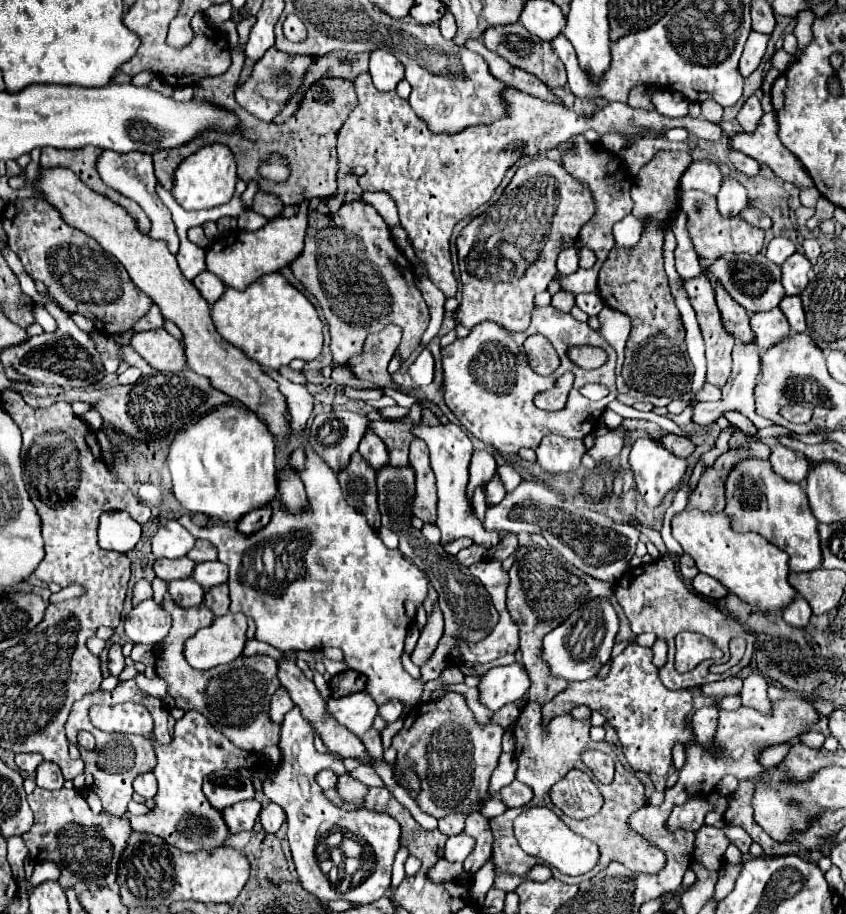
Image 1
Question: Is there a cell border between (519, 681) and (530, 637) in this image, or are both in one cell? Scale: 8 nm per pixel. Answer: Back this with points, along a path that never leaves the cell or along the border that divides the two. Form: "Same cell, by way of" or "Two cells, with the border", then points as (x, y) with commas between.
Two cells, with the border (525, 665), (530, 678), (530, 688), (529, 691), (526, 693), (526, 697)

